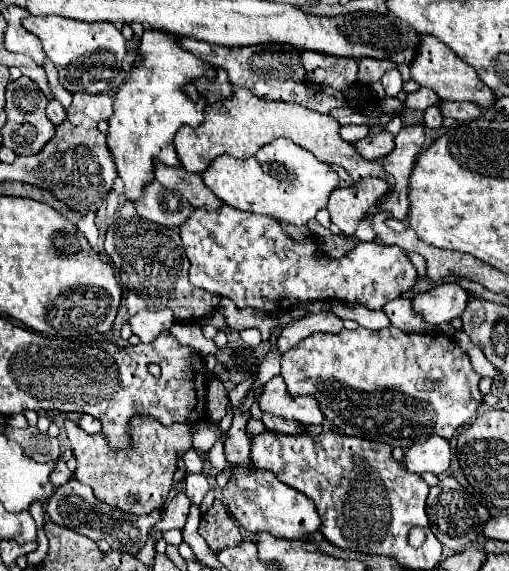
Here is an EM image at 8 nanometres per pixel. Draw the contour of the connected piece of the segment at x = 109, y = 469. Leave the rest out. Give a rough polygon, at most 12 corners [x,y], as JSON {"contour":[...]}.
{"contour":[[128,422],[130,444],[66,424],[74,476],[110,506],[148,514],[170,494],[186,424]]}

